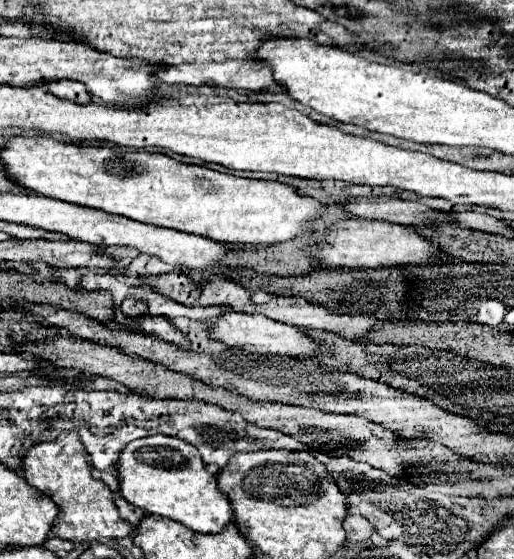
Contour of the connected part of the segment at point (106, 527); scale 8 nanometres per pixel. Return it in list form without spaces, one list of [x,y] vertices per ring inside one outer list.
[[[75,429],[61,433],[53,441],[29,447],[21,461],[21,473],[27,479],[27,483],[51,497],[53,503],[61,509],[59,519],[53,523],[53,535],[69,541],[89,543],[97,541],[99,537],[119,539],[131,533],[131,525],[123,521],[117,513],[117,507],[111,499],[111,491],[99,479],[95,479],[93,467],[89,463],[89,453],[79,441]]]

